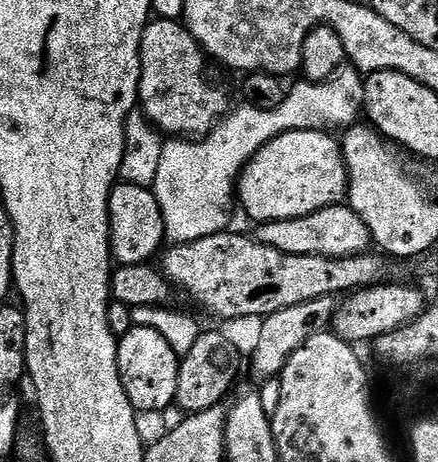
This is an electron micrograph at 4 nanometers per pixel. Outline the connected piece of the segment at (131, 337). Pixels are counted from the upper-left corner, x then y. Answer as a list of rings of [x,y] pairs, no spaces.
[[[133,325],[119,337],[117,343],[117,367],[119,379],[127,399],[138,414],[157,413],[160,409],[172,406],[177,400],[179,383],[179,354],[151,327]]]

